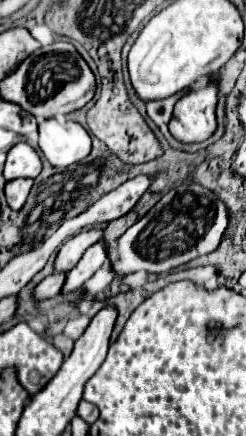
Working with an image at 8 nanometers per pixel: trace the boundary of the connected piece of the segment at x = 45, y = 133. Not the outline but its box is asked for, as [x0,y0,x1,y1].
[40,118,92,168]

